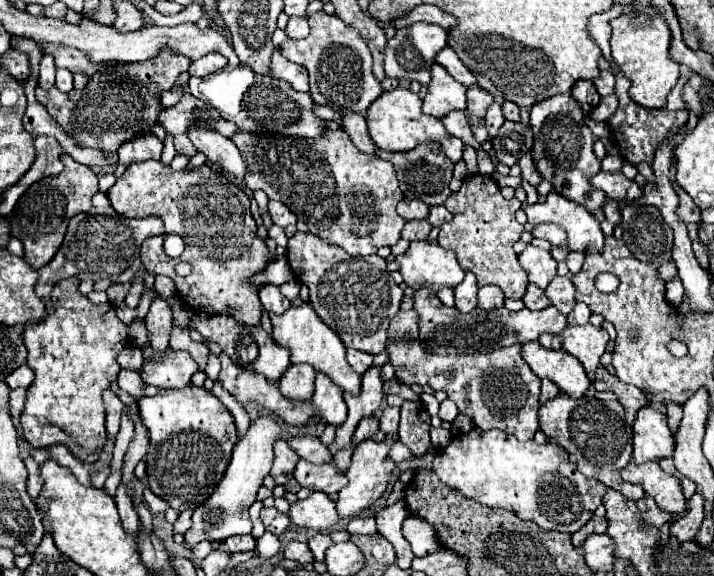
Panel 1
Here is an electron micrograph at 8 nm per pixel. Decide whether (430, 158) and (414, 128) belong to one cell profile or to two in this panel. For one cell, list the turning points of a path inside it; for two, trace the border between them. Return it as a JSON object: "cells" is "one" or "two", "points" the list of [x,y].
{"cells":"two","points":[[379,150],[405,153],[413,151],[423,144],[436,144],[437,148],[441,150],[441,154],[446,155],[455,164]]}

